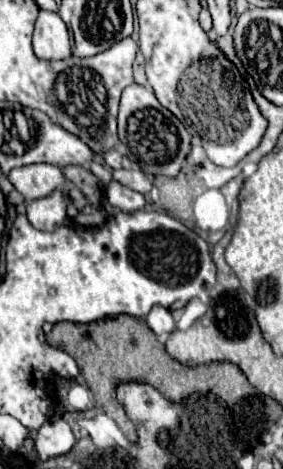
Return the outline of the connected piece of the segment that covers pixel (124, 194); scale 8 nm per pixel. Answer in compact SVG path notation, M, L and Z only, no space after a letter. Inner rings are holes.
M111 180L105 188L105 194L109 198L109 204L119 210L119 212L125 212L125 214L131 214L131 212L137 212L139 208L145 208L147 206L147 200L143 194L127 188L125 184L117 182L117 180Z

